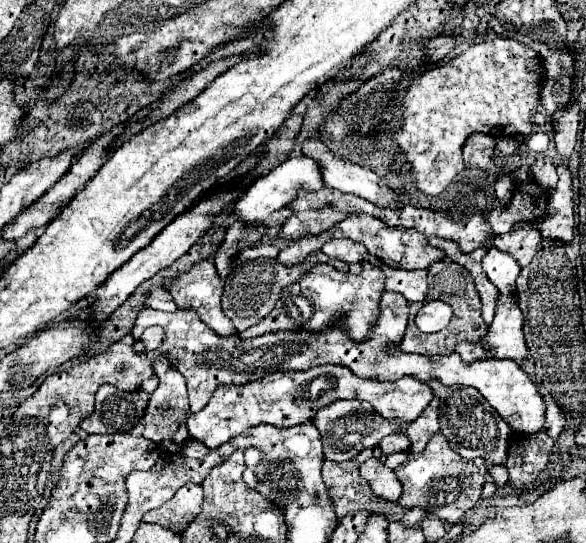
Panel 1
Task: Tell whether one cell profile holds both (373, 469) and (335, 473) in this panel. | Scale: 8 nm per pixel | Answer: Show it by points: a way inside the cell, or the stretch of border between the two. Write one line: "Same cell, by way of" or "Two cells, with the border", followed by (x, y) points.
Two cells, with the border (379, 459), (367, 460), (361, 466), (360, 475), (368, 480), (372, 493), (375, 493), (380, 499), (388, 500), (388, 503), (398, 503)

